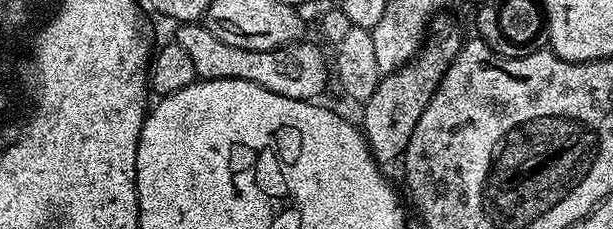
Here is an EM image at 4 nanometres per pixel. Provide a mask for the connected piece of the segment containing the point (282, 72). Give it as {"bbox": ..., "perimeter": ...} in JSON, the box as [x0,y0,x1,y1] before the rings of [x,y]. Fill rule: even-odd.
{"bbox":[173,22,329,101],"perimeter":[[[183,22],[173,36],[174,43],[181,46],[193,61],[193,70],[200,80],[220,80],[233,78],[245,82],[257,82],[265,86],[265,90],[273,90],[273,94],[281,94],[294,100],[314,101],[323,92],[329,78],[329,61],[322,56],[318,43],[303,44],[296,42],[286,44],[273,50],[241,50],[241,46],[229,46],[229,42],[221,42],[217,34],[213,34],[202,23]]]}

